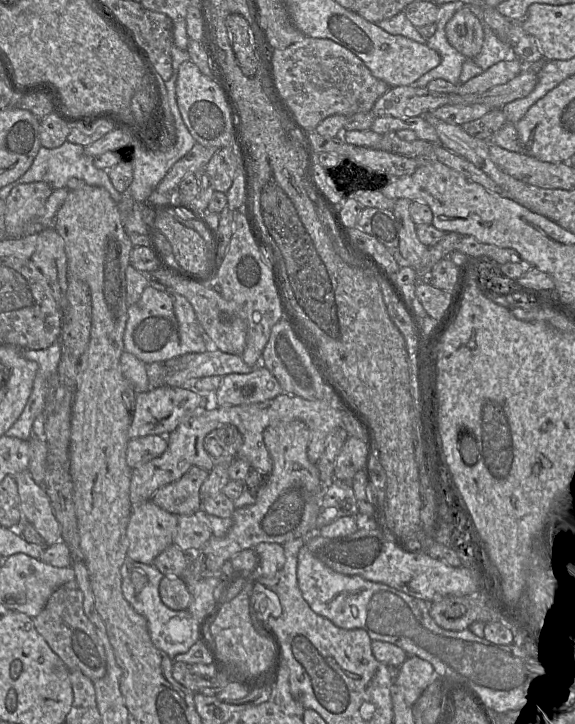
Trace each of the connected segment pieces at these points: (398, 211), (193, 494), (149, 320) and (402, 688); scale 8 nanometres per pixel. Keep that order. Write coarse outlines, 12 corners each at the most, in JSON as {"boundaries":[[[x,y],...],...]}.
{"boundaries":[[[397,199],[392,212],[398,249],[410,267],[419,267],[428,247],[417,236],[412,201]],[[192,466],[151,501],[176,516],[201,509],[208,471]],[[148,285],[124,348],[146,364],[218,350],[190,302]],[[408,655],[394,685],[409,706],[438,678],[432,664]]]}

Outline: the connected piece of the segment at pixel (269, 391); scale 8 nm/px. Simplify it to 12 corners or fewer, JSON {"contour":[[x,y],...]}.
{"contour":[[262,363],[248,374],[225,375],[220,407],[248,405],[284,393]]}

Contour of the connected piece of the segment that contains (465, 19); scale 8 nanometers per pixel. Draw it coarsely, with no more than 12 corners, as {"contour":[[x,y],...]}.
{"contour":[[467,7],[446,24],[448,42],[468,59],[482,49],[482,24]]}

